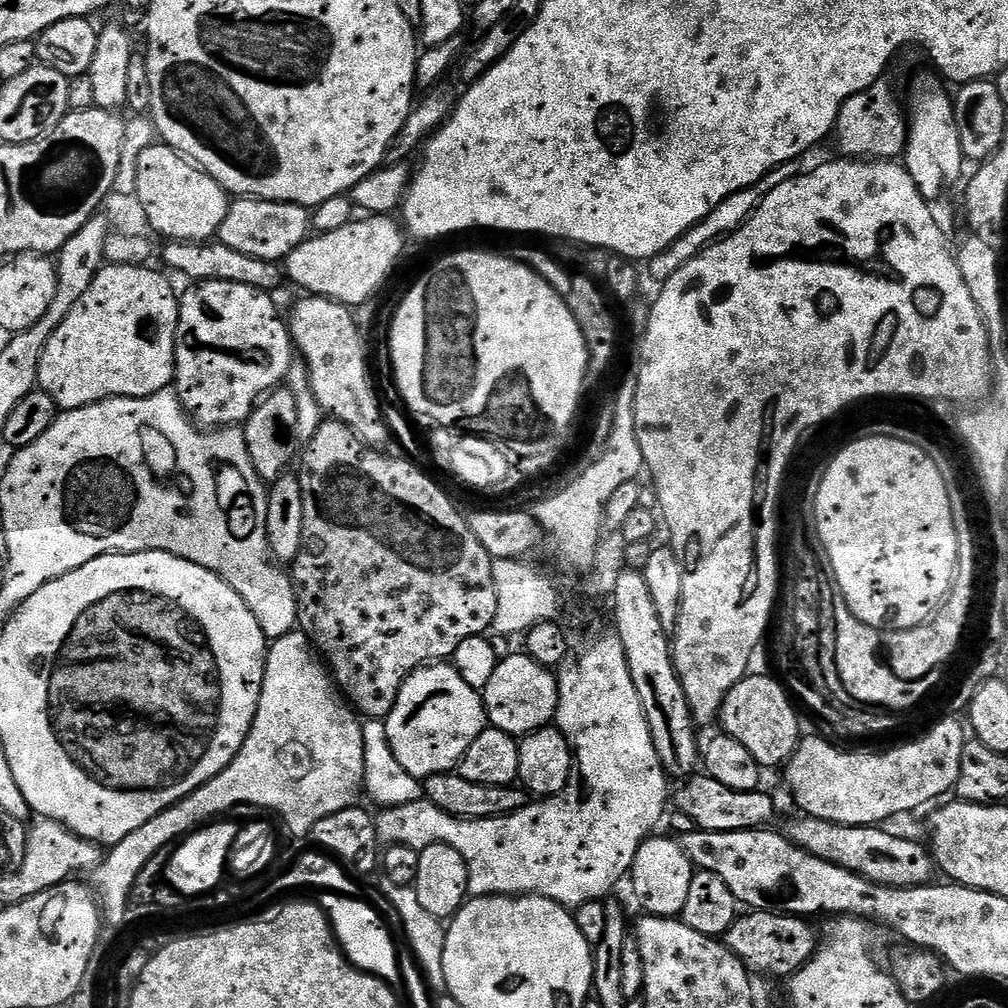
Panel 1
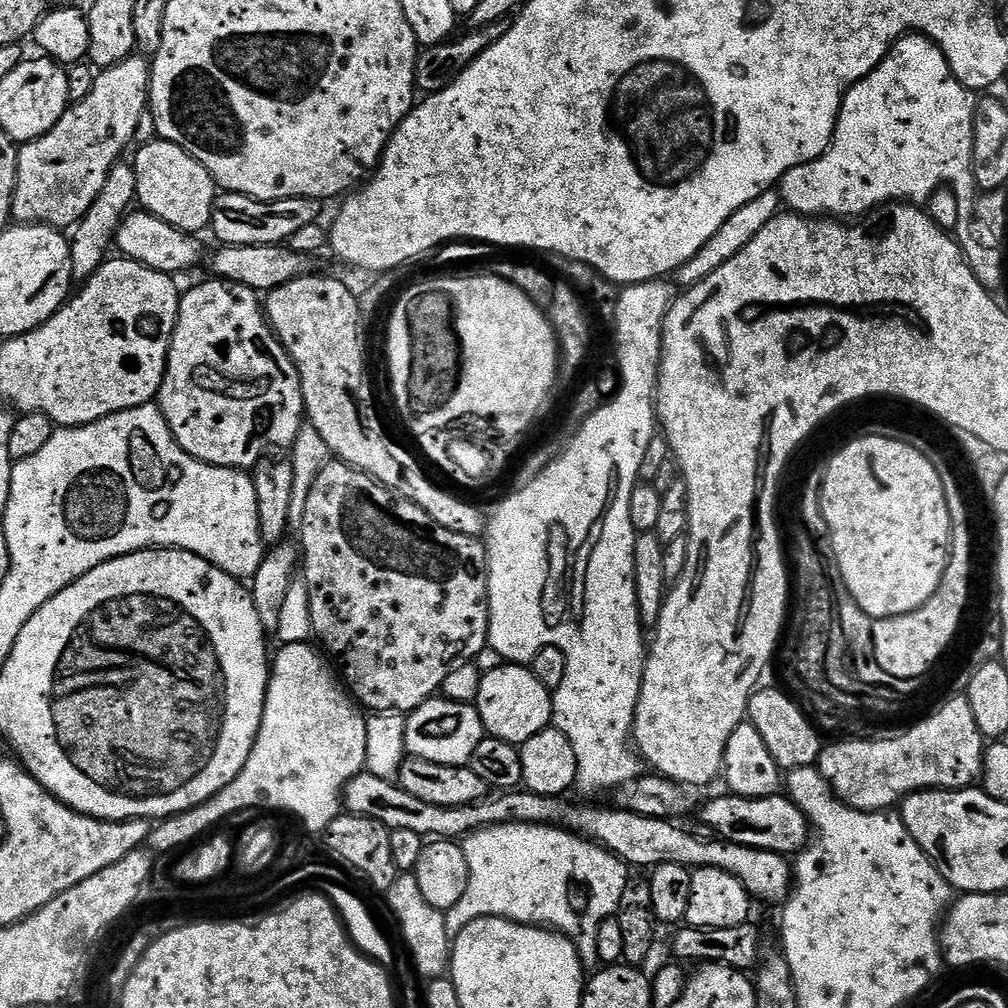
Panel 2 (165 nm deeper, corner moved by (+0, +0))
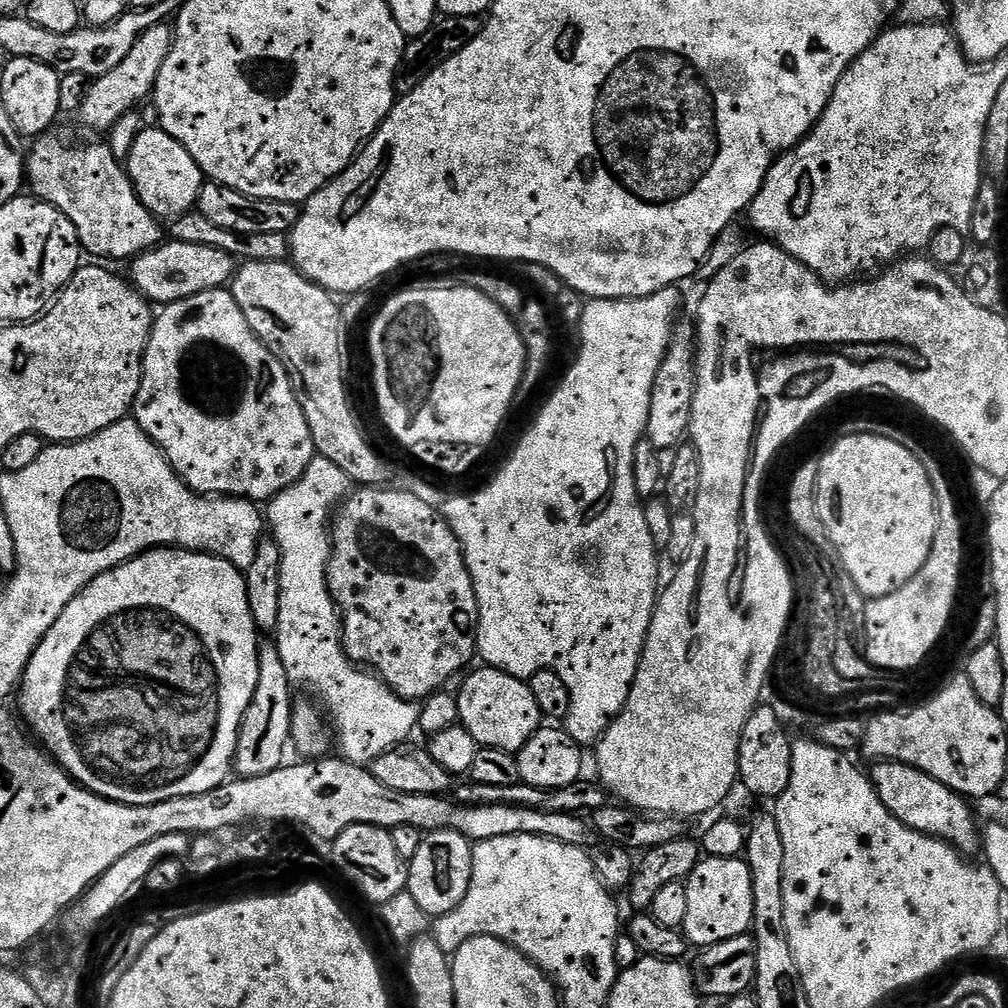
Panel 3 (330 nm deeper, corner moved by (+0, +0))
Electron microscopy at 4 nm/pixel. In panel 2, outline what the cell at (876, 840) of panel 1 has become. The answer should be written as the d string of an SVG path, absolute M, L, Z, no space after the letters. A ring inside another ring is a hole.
M731 794L716 796L704 809L699 809L699 823L708 824L716 831L717 837L741 844L747 848L757 848L781 854L799 854L808 846L810 825L798 810L798 806L787 795L777 794L766 798L742 798Z

